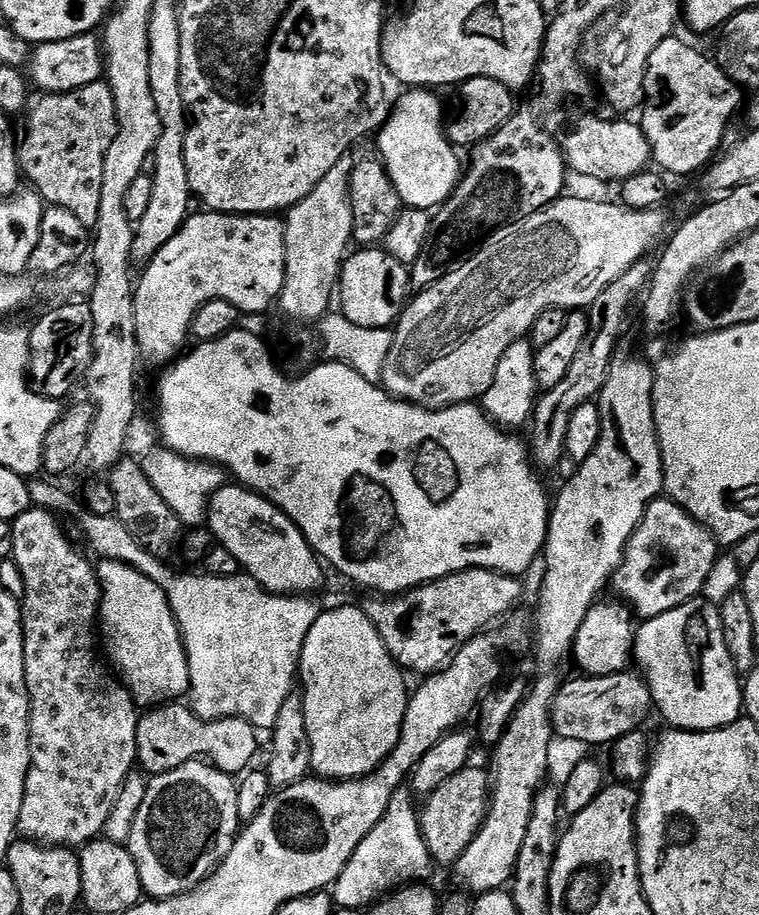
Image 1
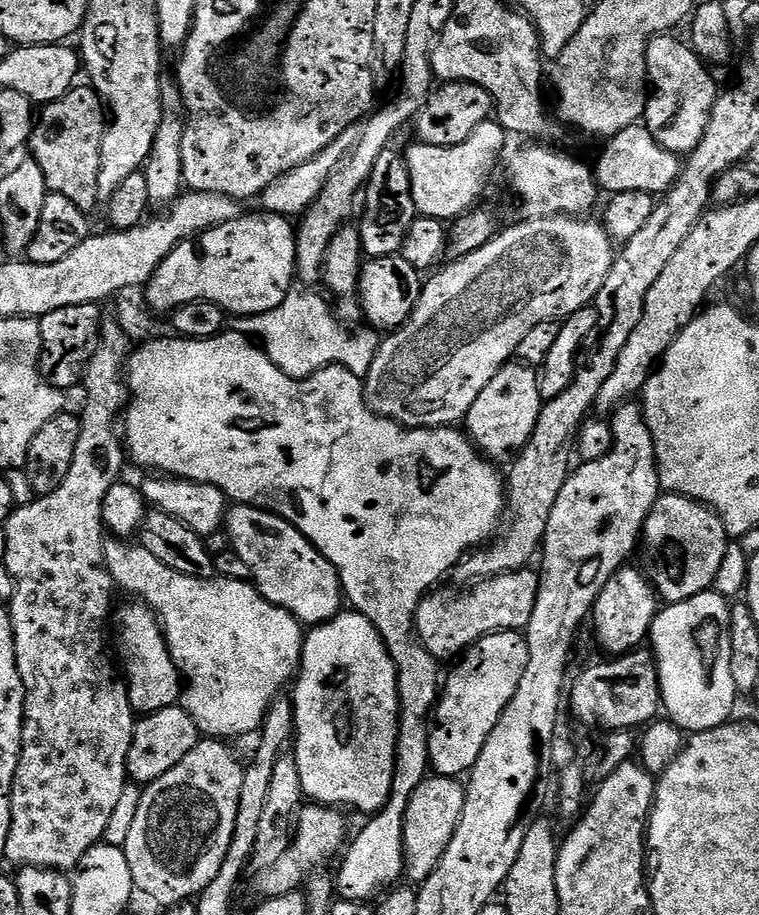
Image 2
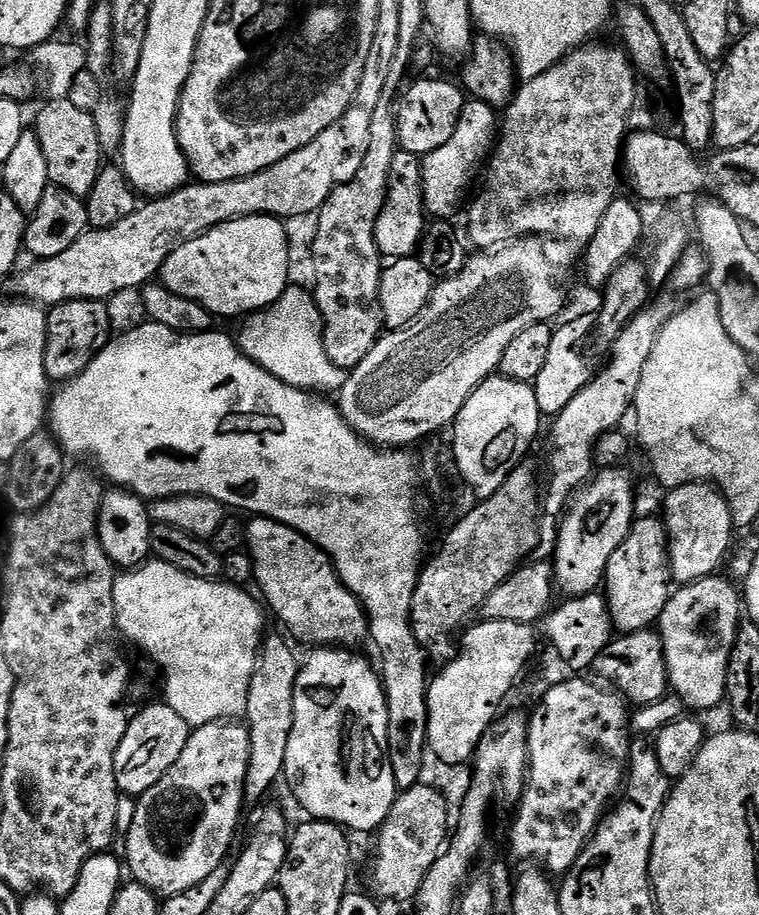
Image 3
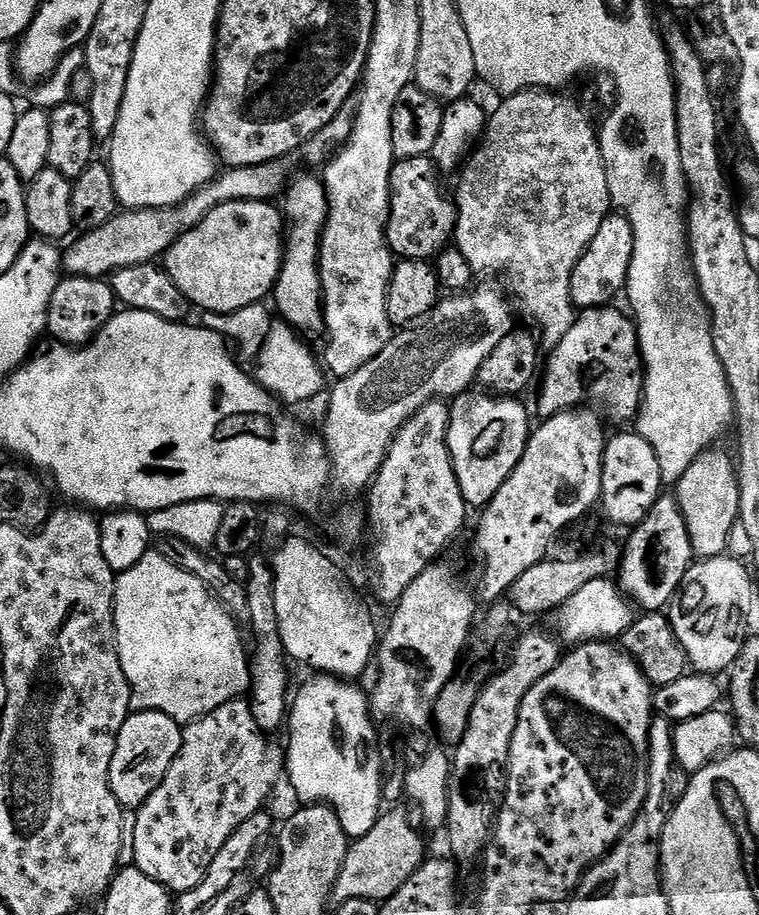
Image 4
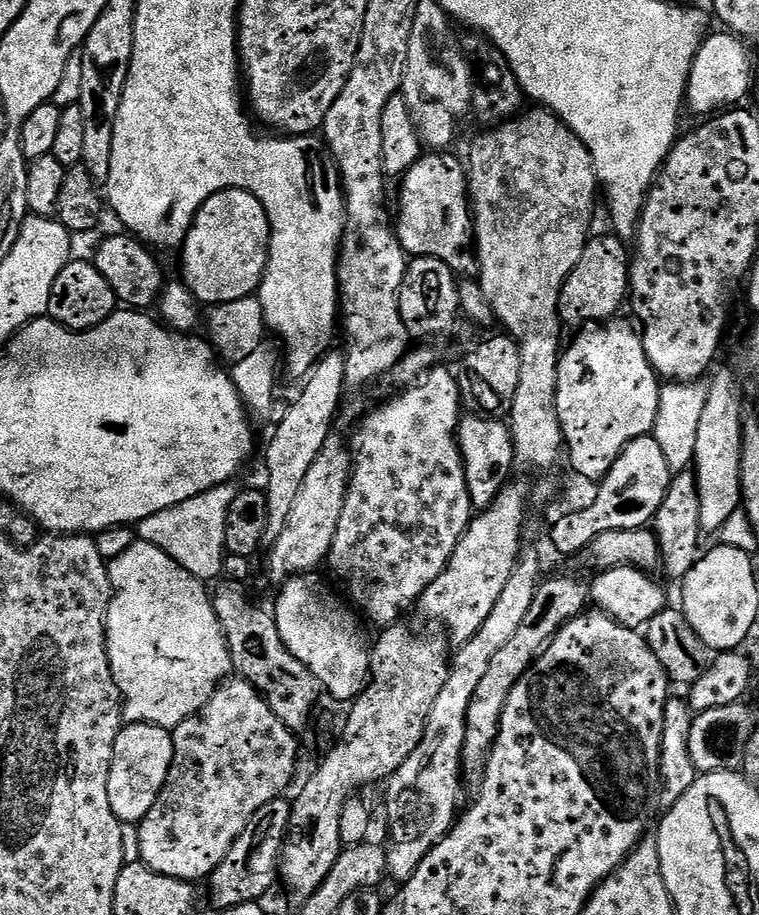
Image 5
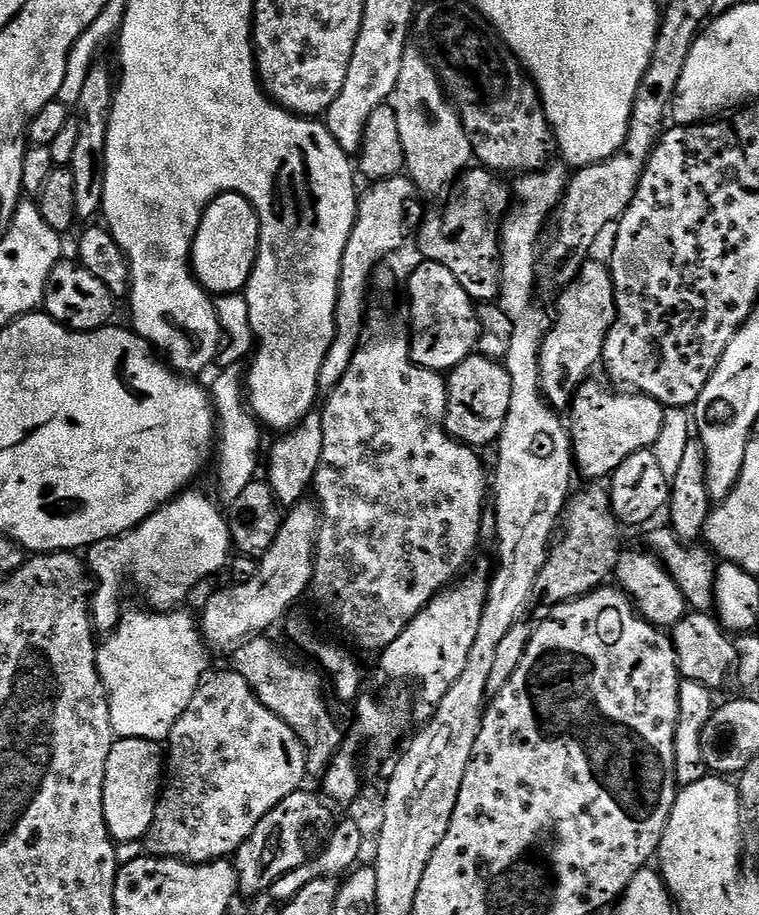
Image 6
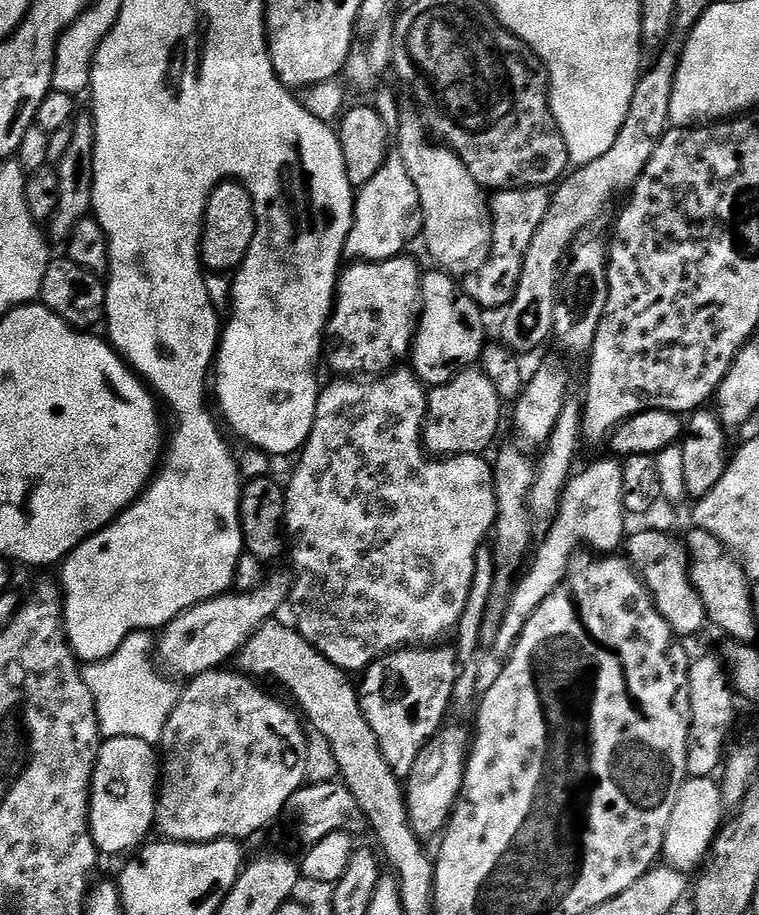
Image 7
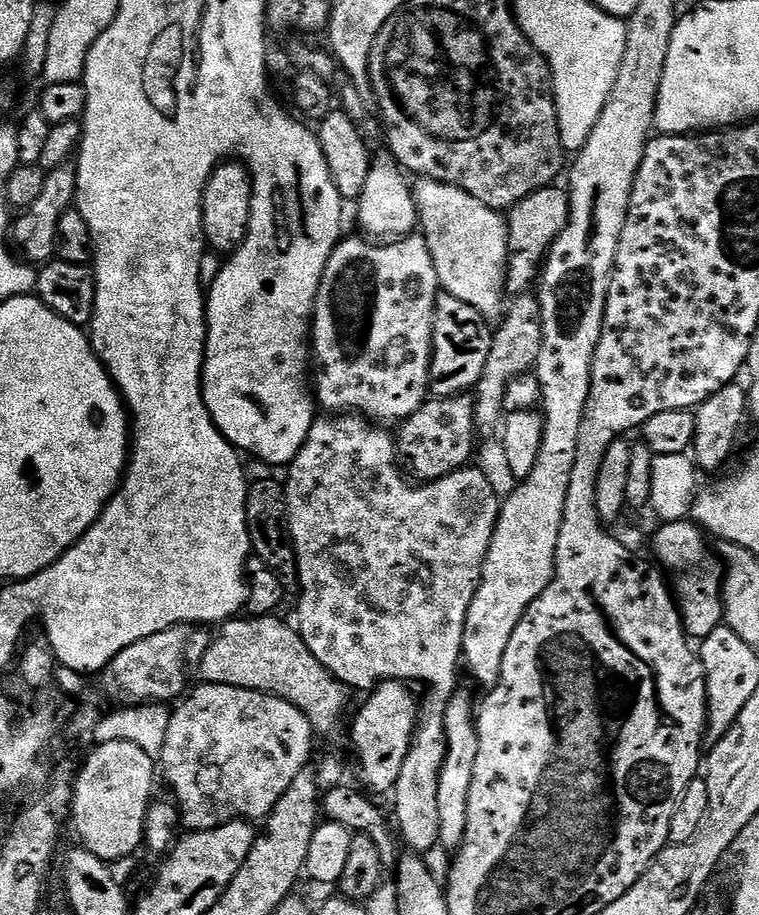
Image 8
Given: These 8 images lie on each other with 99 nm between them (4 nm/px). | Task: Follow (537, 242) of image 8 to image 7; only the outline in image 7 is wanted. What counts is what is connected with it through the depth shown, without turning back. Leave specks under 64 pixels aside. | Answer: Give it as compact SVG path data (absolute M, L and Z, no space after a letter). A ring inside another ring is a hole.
M502 188L491 193L492 247L482 277L486 287L496 288L496 304L500 310L507 309L514 298L526 250L530 250L530 242L538 226L542 226L542 218L546 218L551 201L552 192L548 188Z

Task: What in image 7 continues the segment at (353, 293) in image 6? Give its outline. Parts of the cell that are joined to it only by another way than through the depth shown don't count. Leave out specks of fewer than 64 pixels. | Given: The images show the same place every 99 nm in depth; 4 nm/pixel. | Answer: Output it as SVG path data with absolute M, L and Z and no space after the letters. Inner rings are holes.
M399 154L389 155L382 170L366 182L354 196L356 208L352 212L350 234L346 238L344 260L367 262L369 260L389 260L401 255L412 239L421 235L424 219L418 190L414 190L414 178L406 170Z

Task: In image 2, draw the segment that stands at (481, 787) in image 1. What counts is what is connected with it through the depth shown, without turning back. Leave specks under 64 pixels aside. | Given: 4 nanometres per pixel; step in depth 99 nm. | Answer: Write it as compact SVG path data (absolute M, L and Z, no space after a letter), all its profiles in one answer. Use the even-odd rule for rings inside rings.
M435 774L429 775L427 780L420 783L418 790L414 790L404 815L407 879L422 882L436 869L442 854L446 854L446 846L450 846L462 818L465 791L465 785L459 779Z

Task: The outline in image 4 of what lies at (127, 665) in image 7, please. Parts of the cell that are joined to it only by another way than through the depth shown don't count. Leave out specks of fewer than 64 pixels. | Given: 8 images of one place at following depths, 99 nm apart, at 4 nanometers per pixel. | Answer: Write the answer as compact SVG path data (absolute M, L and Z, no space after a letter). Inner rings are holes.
M149 551L137 565L131 566L125 572L119 573L116 578L116 645L118 646L118 658L122 662L122 674L126 674L126 682L132 691L133 709L142 712L161 712L170 718L174 718L181 724L187 726L193 720L200 720L206 714L218 710L231 700L241 699L249 691L252 683L252 670L250 667L250 656L244 653L244 644L240 641L240 628L236 625L237 617L229 612L215 596L194 574L174 566L166 558L162 558L159 551Z

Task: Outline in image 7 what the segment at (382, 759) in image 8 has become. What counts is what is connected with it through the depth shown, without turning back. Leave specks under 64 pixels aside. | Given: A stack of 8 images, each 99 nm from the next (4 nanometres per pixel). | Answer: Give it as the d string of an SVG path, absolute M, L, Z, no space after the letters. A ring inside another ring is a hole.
M432 646L427 650L401 650L390 652L382 660L376 660L370 667L365 668L359 681L358 691L360 705L370 730L374 730L374 738L382 750L382 758L386 758L386 766L401 782L407 781L410 770L414 770L414 762L418 762L418 754L429 744L441 728L445 727L444 715L452 707L452 691L459 674L457 649L450 646Z

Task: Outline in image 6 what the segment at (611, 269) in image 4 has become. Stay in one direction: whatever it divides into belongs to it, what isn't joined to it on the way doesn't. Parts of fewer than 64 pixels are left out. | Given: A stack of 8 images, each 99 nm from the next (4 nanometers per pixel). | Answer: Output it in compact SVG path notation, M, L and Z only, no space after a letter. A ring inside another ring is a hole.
M585 259L580 271L571 277L572 285L556 300L556 316L551 321L548 333L540 347L540 385L545 400L557 410L564 410L571 405L576 391L589 379L592 367L599 365L604 359L604 343L616 321L616 295L612 270L607 263L600 260Z

